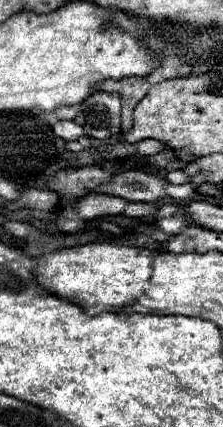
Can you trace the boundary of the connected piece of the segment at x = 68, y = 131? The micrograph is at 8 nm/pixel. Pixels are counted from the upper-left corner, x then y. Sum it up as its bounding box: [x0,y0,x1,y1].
[54,121,86,141]

